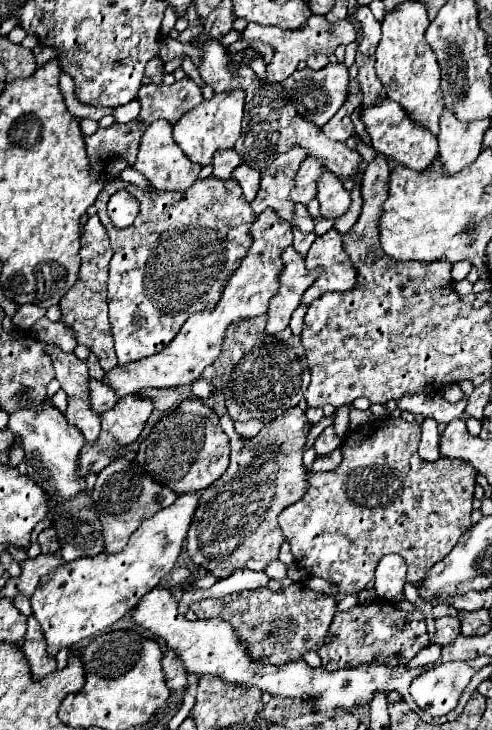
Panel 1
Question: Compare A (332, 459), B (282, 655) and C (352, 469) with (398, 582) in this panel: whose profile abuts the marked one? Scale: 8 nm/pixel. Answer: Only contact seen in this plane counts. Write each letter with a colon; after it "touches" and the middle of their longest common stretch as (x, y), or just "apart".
A: apart
B: apart
C: touches (392, 553)

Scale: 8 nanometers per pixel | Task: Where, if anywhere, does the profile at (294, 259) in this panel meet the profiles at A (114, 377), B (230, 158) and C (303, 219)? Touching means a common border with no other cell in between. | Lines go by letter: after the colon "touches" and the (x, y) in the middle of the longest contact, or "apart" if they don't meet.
A: touches (279, 278)
B: apart
C: apart

